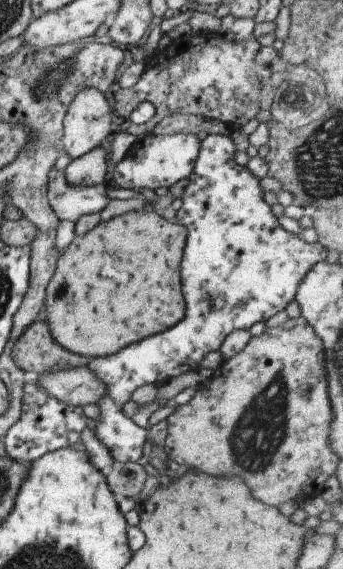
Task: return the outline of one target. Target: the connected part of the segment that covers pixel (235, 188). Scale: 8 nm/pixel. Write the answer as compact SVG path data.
M209 133L200 141L197 158L180 198L181 206L176 210L176 223L186 228L186 241L179 268L185 305L183 318L171 326L171 330L143 338L119 350L119 354L92 357L88 361L87 368L104 386L103 396L95 404L99 409L99 417L93 420L94 435L108 450L113 461L136 463L143 456L147 432L143 427L135 425L122 411L136 388L142 384L159 385L197 368L201 358L207 352L218 350L232 330L248 329L255 322L265 322L273 314L281 312L294 298L305 273L325 258L327 250L324 246L317 242L305 242L277 223L270 206L263 201L264 192L259 187L259 179L247 167L233 161L235 151L234 142L227 135Z

